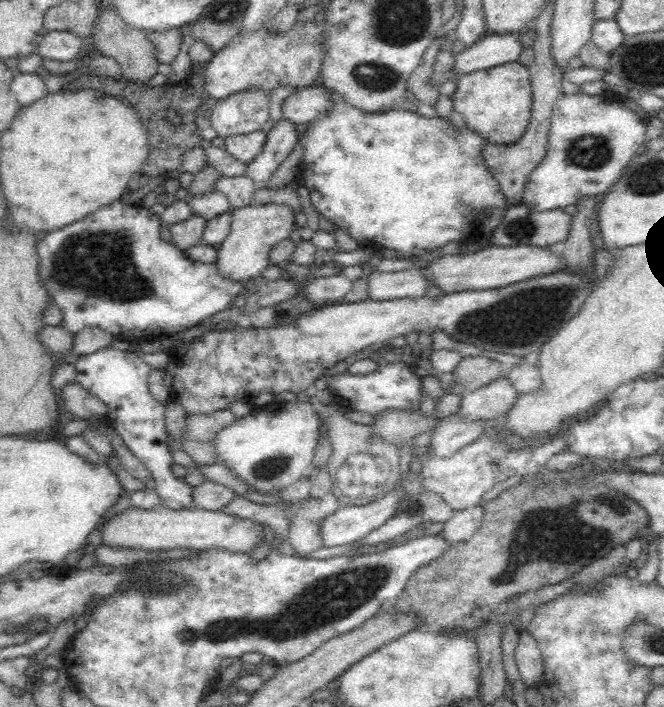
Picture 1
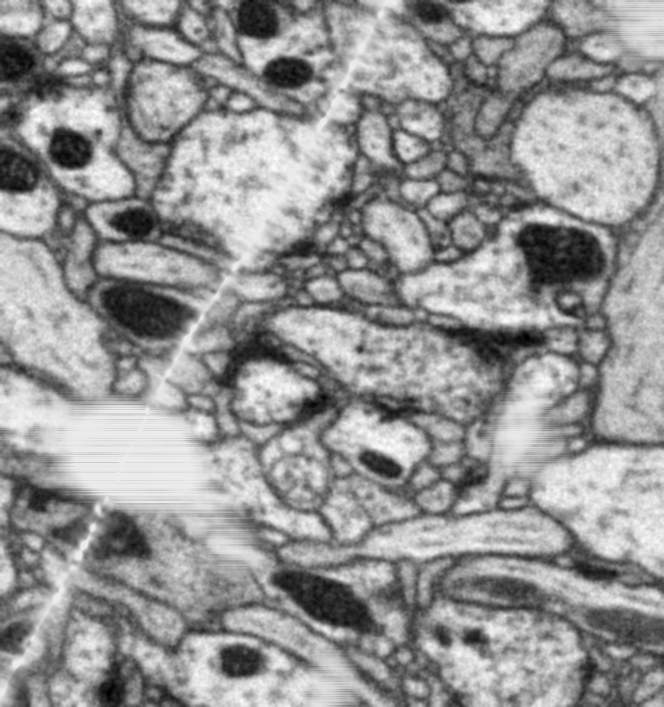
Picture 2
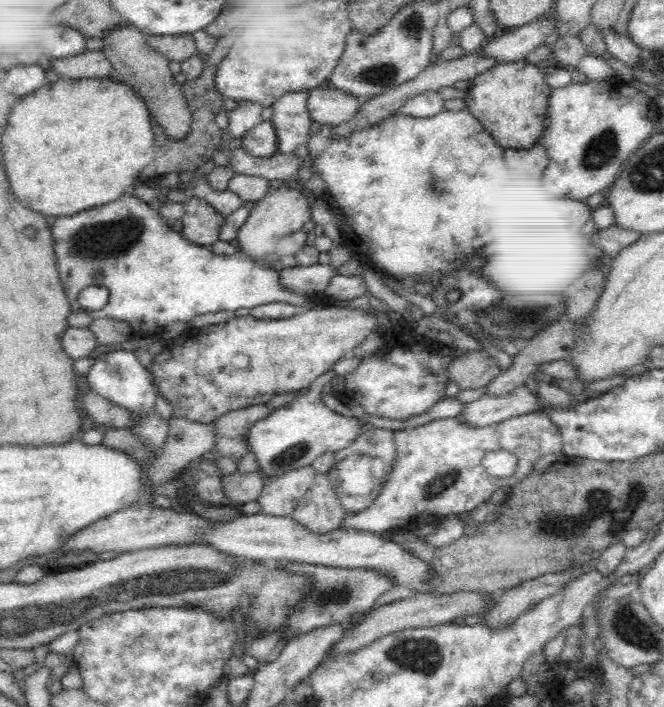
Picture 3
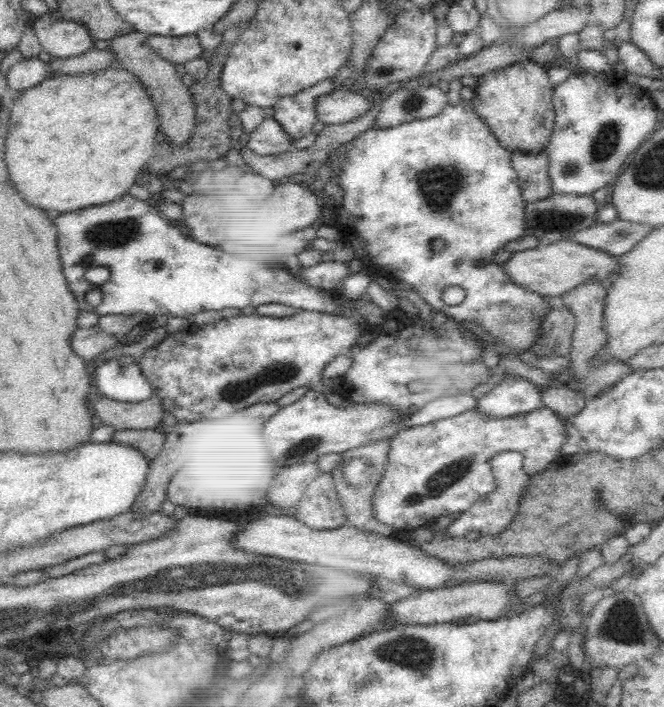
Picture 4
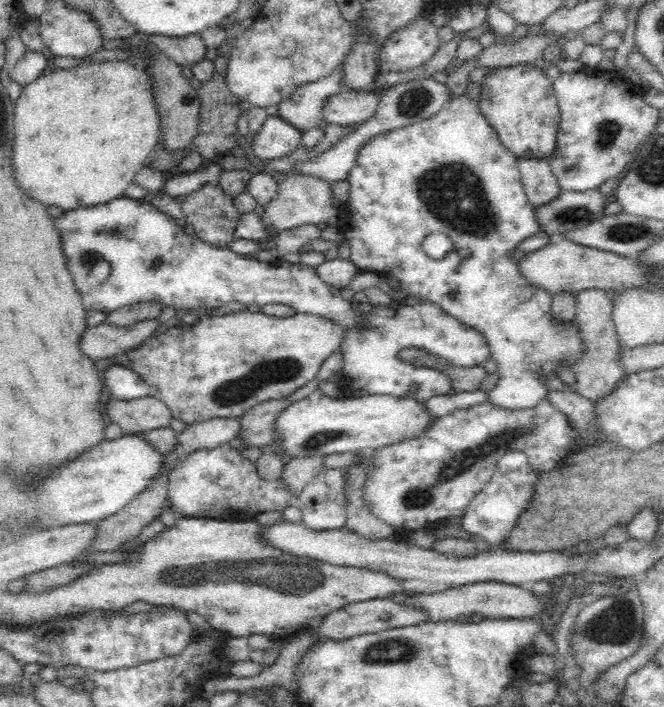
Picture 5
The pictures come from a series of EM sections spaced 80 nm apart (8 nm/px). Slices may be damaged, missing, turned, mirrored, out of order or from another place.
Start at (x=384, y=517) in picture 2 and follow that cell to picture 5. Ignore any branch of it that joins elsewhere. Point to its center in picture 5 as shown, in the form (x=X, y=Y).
(x=299, y=471)

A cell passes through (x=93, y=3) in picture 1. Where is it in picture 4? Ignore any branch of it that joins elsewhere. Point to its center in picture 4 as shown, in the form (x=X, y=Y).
(x=87, y=3)

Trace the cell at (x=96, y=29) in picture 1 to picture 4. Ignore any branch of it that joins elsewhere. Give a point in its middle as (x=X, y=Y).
(x=175, y=106)

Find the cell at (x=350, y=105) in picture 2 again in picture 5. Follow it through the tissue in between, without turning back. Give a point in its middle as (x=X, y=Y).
(x=348, y=108)

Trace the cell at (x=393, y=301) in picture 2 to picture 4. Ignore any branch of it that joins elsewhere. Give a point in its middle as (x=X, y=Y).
(x=328, y=276)

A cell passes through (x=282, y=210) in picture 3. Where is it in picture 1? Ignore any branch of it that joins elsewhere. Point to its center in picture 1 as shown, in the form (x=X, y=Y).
(x=244, y=255)

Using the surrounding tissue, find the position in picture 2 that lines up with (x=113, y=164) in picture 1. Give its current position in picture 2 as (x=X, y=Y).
(x=548, y=168)

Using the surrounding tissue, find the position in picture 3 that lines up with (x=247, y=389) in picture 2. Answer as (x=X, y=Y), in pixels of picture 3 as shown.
(x=414, y=385)

